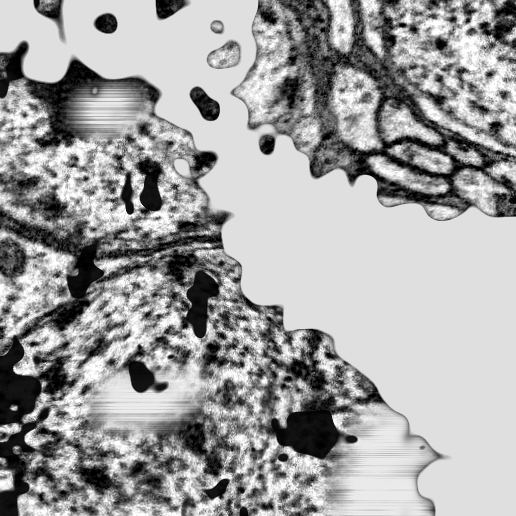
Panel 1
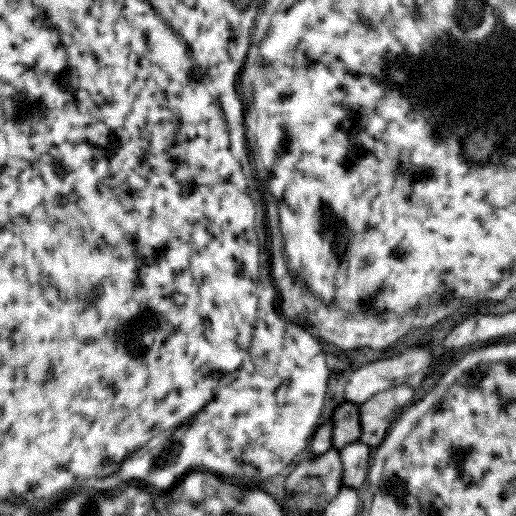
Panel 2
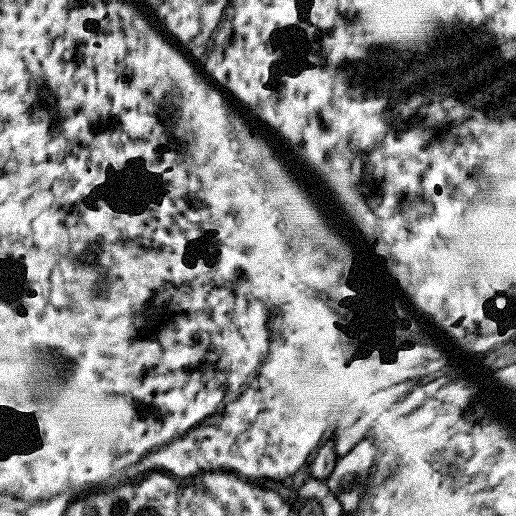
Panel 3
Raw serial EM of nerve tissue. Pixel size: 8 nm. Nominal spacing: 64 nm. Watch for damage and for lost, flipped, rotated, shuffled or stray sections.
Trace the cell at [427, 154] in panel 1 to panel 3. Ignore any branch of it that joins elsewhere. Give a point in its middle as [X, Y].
[354, 423]

